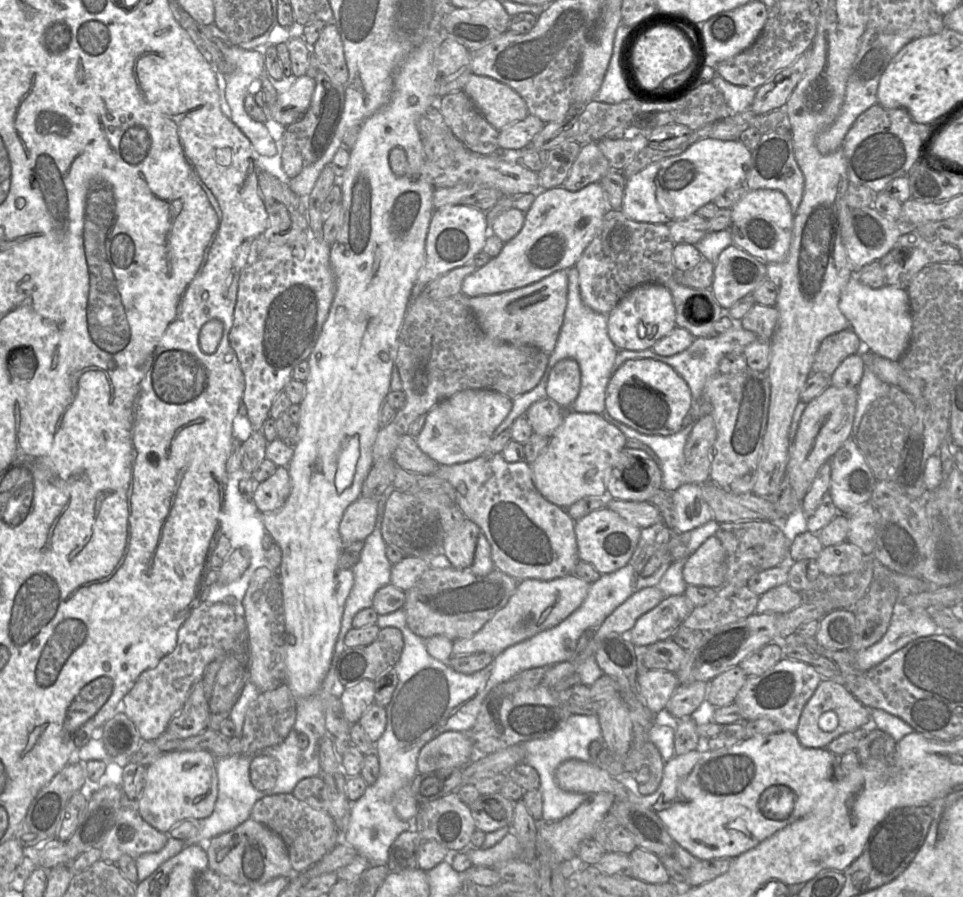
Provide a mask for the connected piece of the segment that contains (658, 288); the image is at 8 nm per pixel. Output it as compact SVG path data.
M646 283L630 290L607 315L608 335L618 350L648 350L676 326L670 291L662 285Z

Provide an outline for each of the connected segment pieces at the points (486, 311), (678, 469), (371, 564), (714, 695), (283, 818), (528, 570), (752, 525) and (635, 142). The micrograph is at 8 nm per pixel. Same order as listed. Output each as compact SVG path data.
M560 270L542 280L512 291L469 298L479 327L488 337L513 344L537 347L550 355L556 345L567 304L567 271Z
M694 421L679 432L669 435L644 435L621 423L622 431L627 439L635 439L648 446L660 460L662 473L662 489L674 492L686 480L683 474L685 463L684 448L690 435Z
M390 485L384 494L378 499L378 514L377 521L373 532L365 539L365 545L361 552L361 557L359 561L351 568L353 576L354 576L354 584L347 597L344 612L341 620L341 628L339 632L339 636L337 638L336 643L344 642L344 638L347 632L352 629L352 620L354 616L365 608L370 608L373 605L373 598L375 593L382 587L390 584L390 575L392 564L388 560L386 556L386 546L387 544L383 540L381 534L381 525L385 510L385 503L390 494L395 490L395 488Z
M738 665L726 670L708 682L705 700L716 708L732 704L746 679Z
M292 793L261 798L254 804L250 818L281 836L287 845L294 873L308 869L341 842L341 833L328 811L312 808Z
M501 453L484 454L461 464L438 465L433 474L447 480L456 492L456 505L464 516L473 521L485 535L490 548L494 569L513 577L525 579L553 580L572 575L579 561L574 530L575 521L561 508L544 498L533 482L530 465L526 461L509 463Z
M765 521L718 523L715 537L726 551L725 585L746 586L754 574L776 567L789 556L790 540L777 526Z
M637 134L631 138L605 137L597 143L611 169L622 171L638 152L648 146L648 139L642 134Z

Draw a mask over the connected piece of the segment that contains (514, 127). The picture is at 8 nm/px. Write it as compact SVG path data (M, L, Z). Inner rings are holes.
M528 114L524 119L499 130L498 146L499 148L522 151L529 146L544 126L545 122L540 118Z

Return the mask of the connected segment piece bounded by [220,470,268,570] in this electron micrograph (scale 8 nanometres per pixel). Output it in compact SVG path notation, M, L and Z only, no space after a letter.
M240 470L228 476L221 510L220 532L229 539L232 549L242 548L249 551L249 566L257 570L260 567L267 566L262 539L268 532L261 521L260 511L257 509L254 501L246 500L239 490L240 480L243 479L245 475L249 474Z

